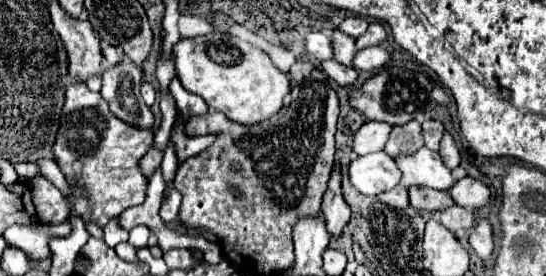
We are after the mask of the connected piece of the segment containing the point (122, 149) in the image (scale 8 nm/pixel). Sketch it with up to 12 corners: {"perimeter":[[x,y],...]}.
{"perimeter":[[69,86],[55,162],[67,220],[103,228],[141,204],[153,134]]}

